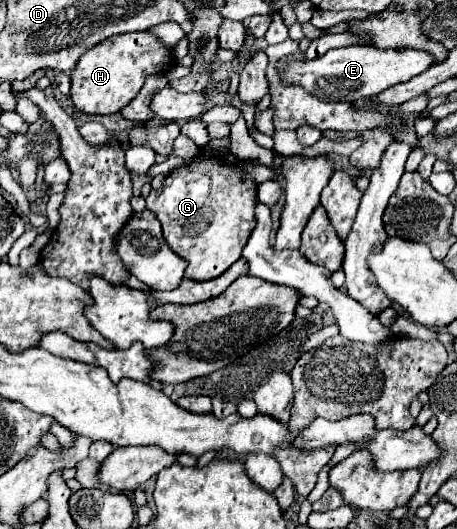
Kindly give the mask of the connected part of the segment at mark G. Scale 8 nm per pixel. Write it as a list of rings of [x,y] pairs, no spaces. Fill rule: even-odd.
[[[199,155],[187,167],[171,171],[163,187],[147,195],[147,209],[161,221],[163,237],[173,253],[187,261],[185,277],[211,281],[241,257],[241,249],[255,225],[255,197],[257,185],[243,181],[237,167],[225,167],[221,157]]]

